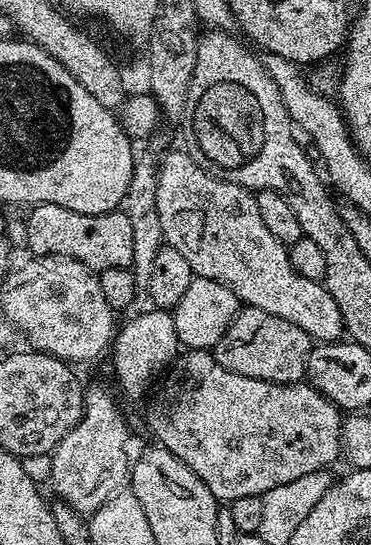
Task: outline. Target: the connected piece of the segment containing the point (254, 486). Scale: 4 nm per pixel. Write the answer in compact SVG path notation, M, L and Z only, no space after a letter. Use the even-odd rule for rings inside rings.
M206 349L180 352L162 383L163 390L145 412L146 428L220 503L245 495L262 497L281 483L340 460L344 414L312 385L282 385L237 375L221 367L214 352Z

